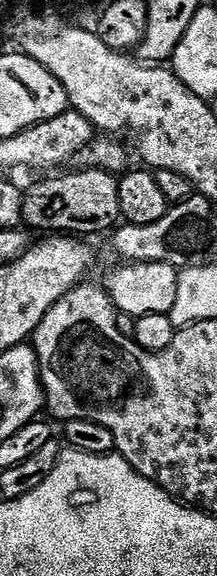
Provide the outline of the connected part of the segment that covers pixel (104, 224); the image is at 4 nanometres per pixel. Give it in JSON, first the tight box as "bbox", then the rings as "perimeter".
{"bbox":[23,167,121,235],"perimeter":[[[76,167],[73,170],[73,173],[60,173],[57,177],[36,181],[29,189],[23,190],[23,224],[29,230],[45,229],[43,232],[48,235],[85,235],[111,230],[121,220],[118,203],[120,177],[105,169]]]}

